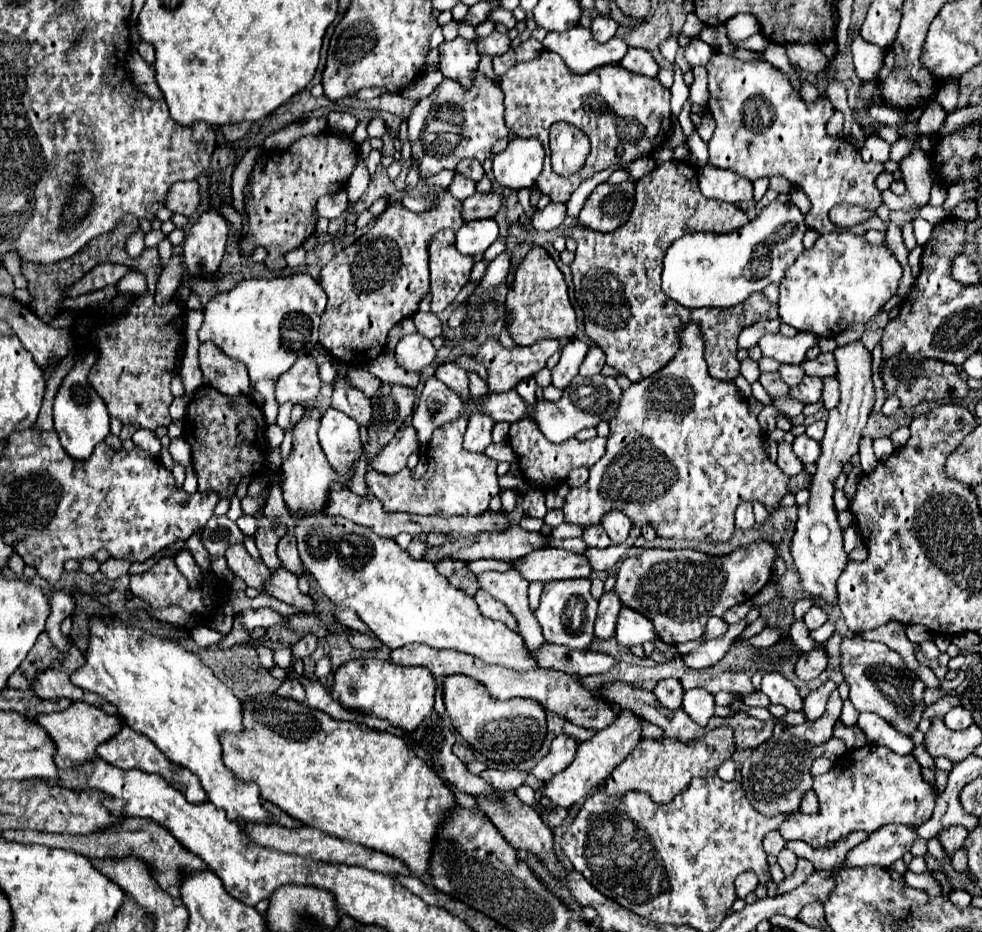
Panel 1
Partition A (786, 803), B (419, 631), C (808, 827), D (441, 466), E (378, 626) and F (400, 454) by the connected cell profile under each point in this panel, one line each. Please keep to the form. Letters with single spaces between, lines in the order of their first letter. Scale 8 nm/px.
A
B E
C
D
F

